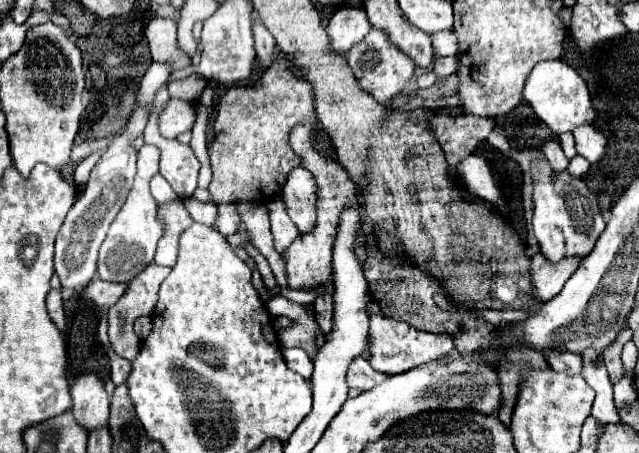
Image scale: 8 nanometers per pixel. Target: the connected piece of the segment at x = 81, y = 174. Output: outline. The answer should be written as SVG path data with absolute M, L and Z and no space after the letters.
M96 151L94 155L90 155L90 157L86 157L78 167L76 167L76 171L74 171L74 181L78 183L78 185L84 185L86 181L88 181L88 177L90 177L90 171L92 171L92 167L98 163L98 159L100 159L100 151Z

